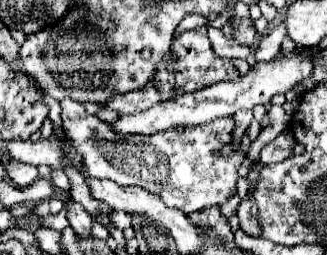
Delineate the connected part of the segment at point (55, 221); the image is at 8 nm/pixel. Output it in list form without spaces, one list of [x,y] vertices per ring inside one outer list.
[[[65,202],[60,214],[56,214],[56,216],[44,216],[44,218],[34,218],[34,220],[32,220],[32,226],[34,226],[34,228],[52,228],[52,230],[62,232],[62,228],[68,226],[68,220],[66,220],[67,207],[68,202]]]

